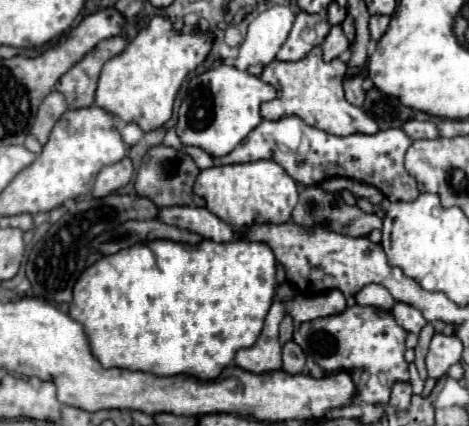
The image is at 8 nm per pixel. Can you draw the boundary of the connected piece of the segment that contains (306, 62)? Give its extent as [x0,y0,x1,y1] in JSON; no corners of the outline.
[260,46,378,136]

